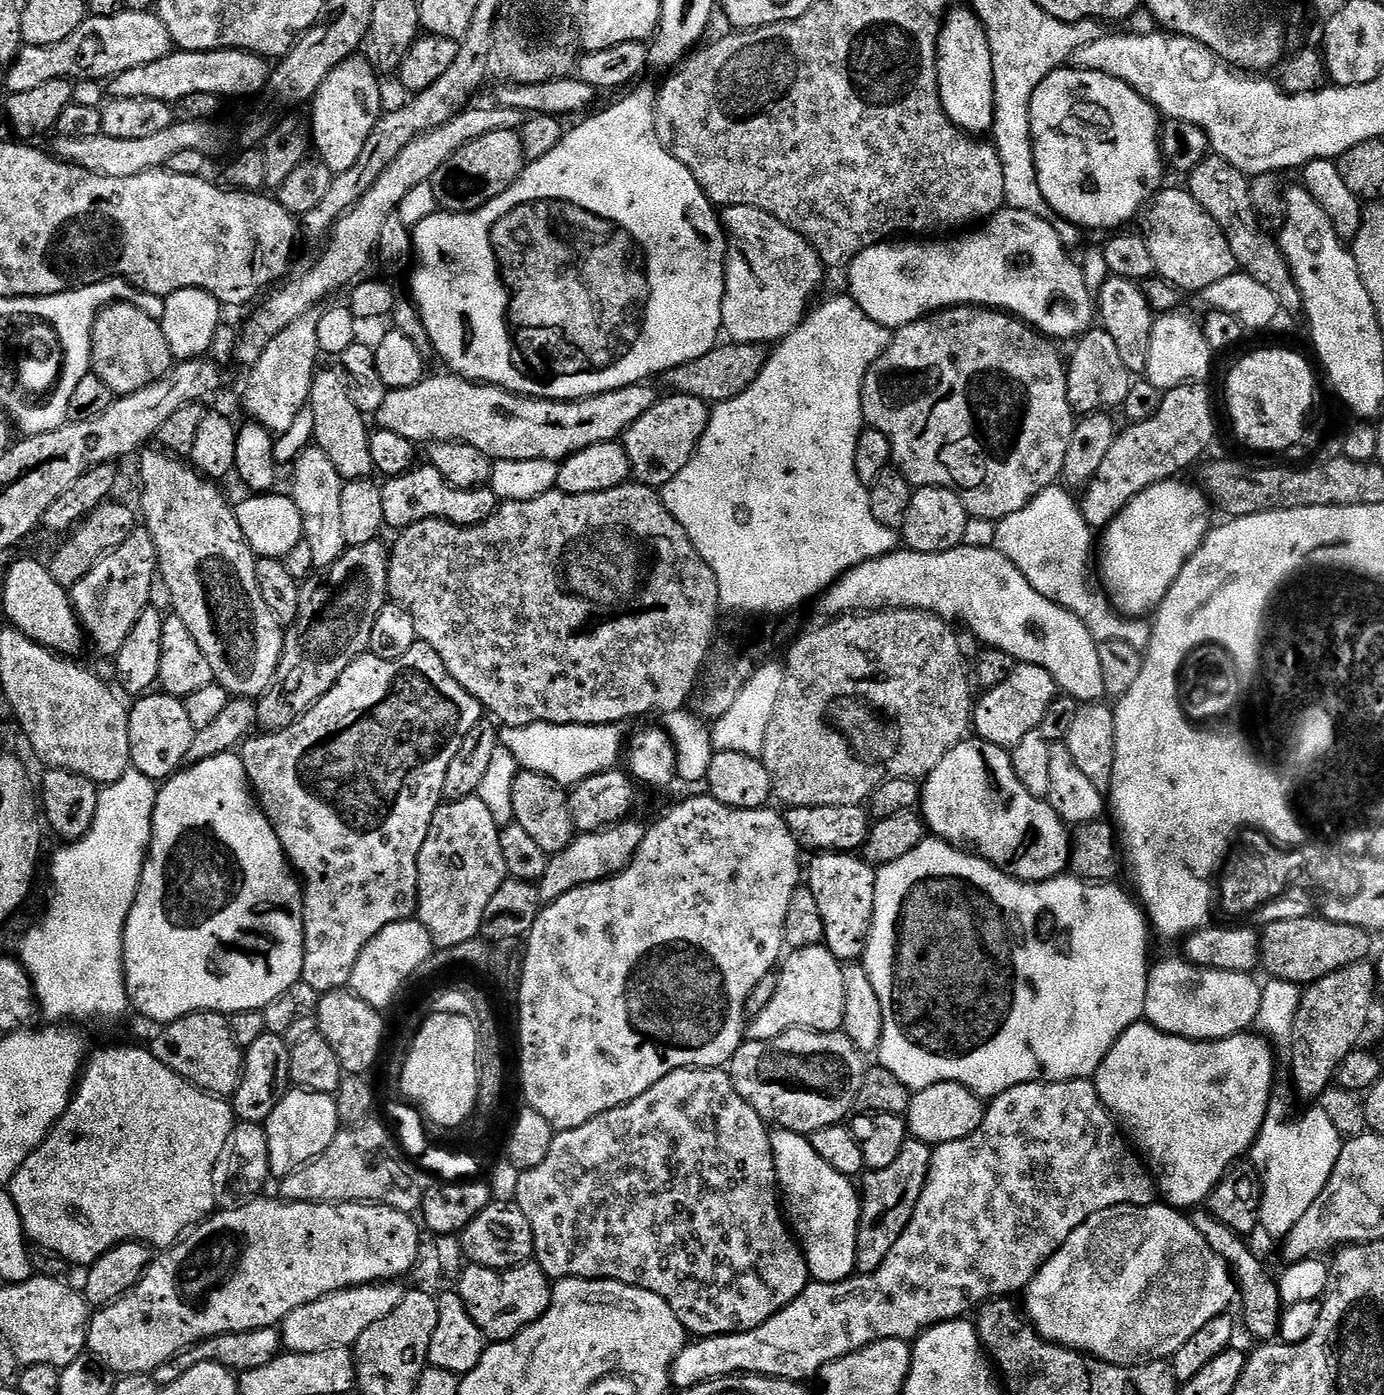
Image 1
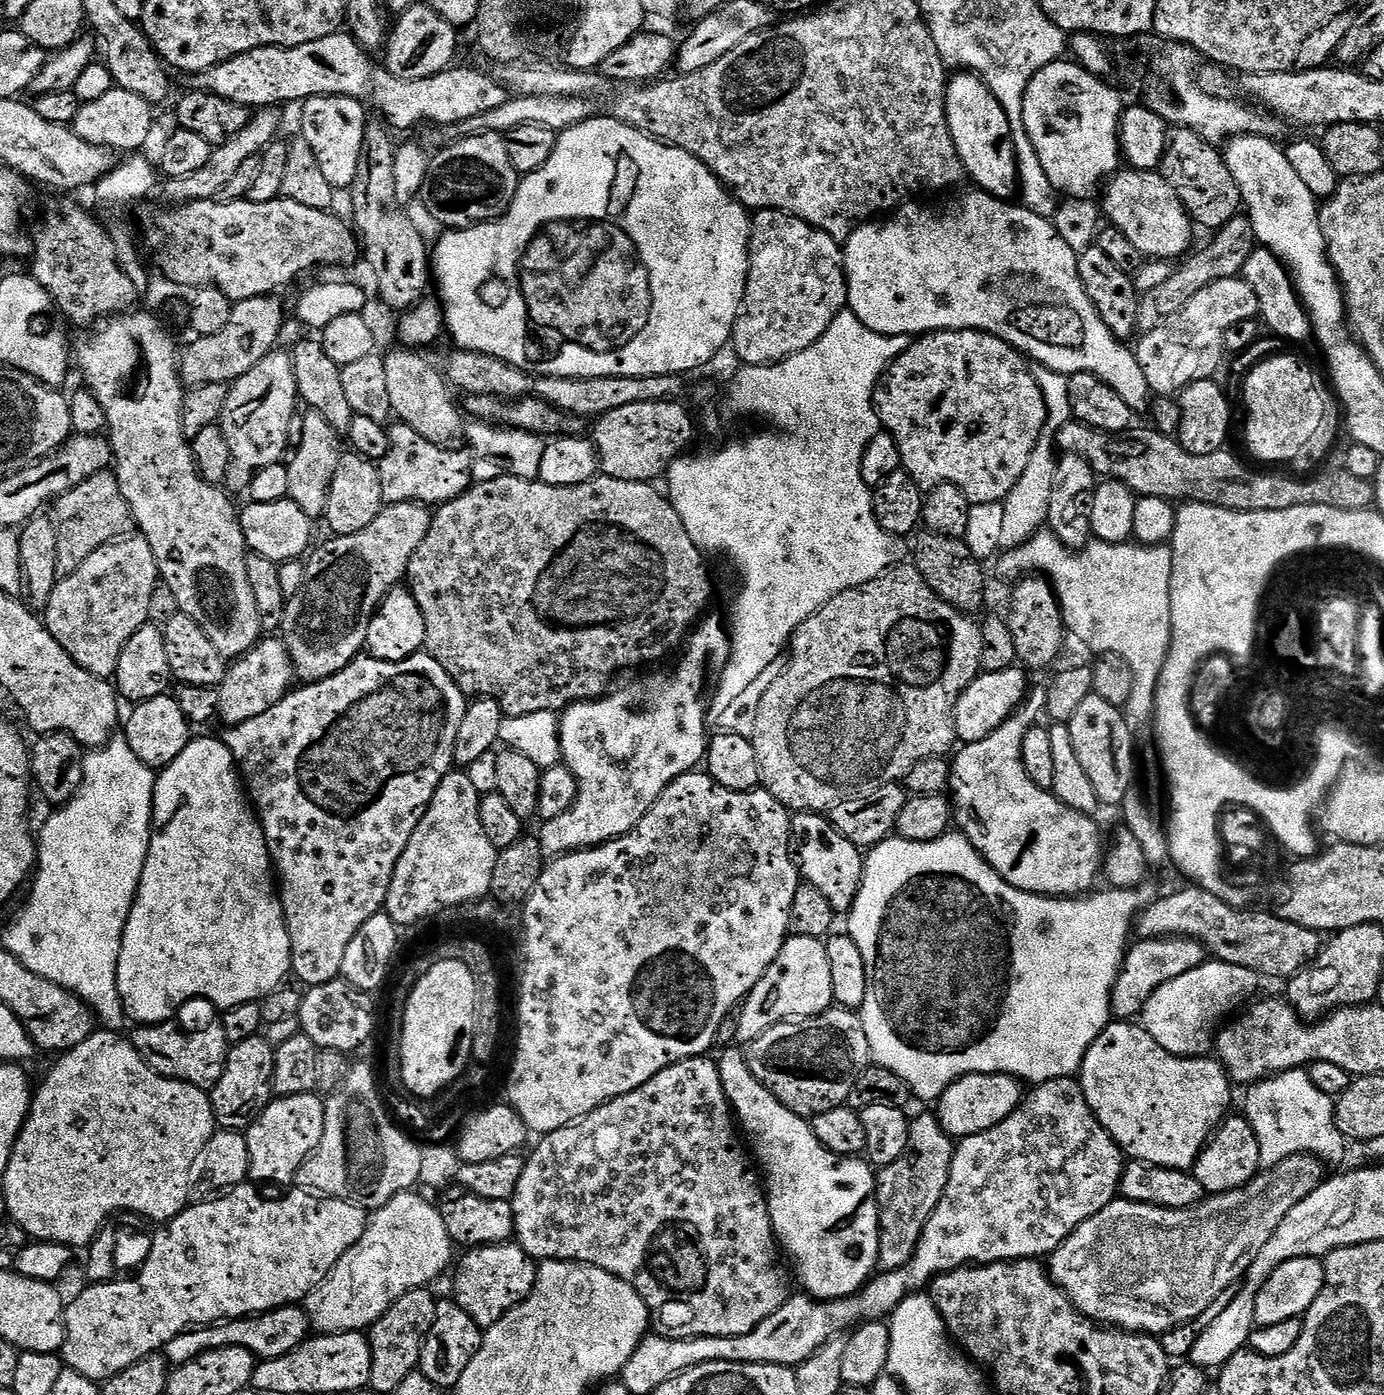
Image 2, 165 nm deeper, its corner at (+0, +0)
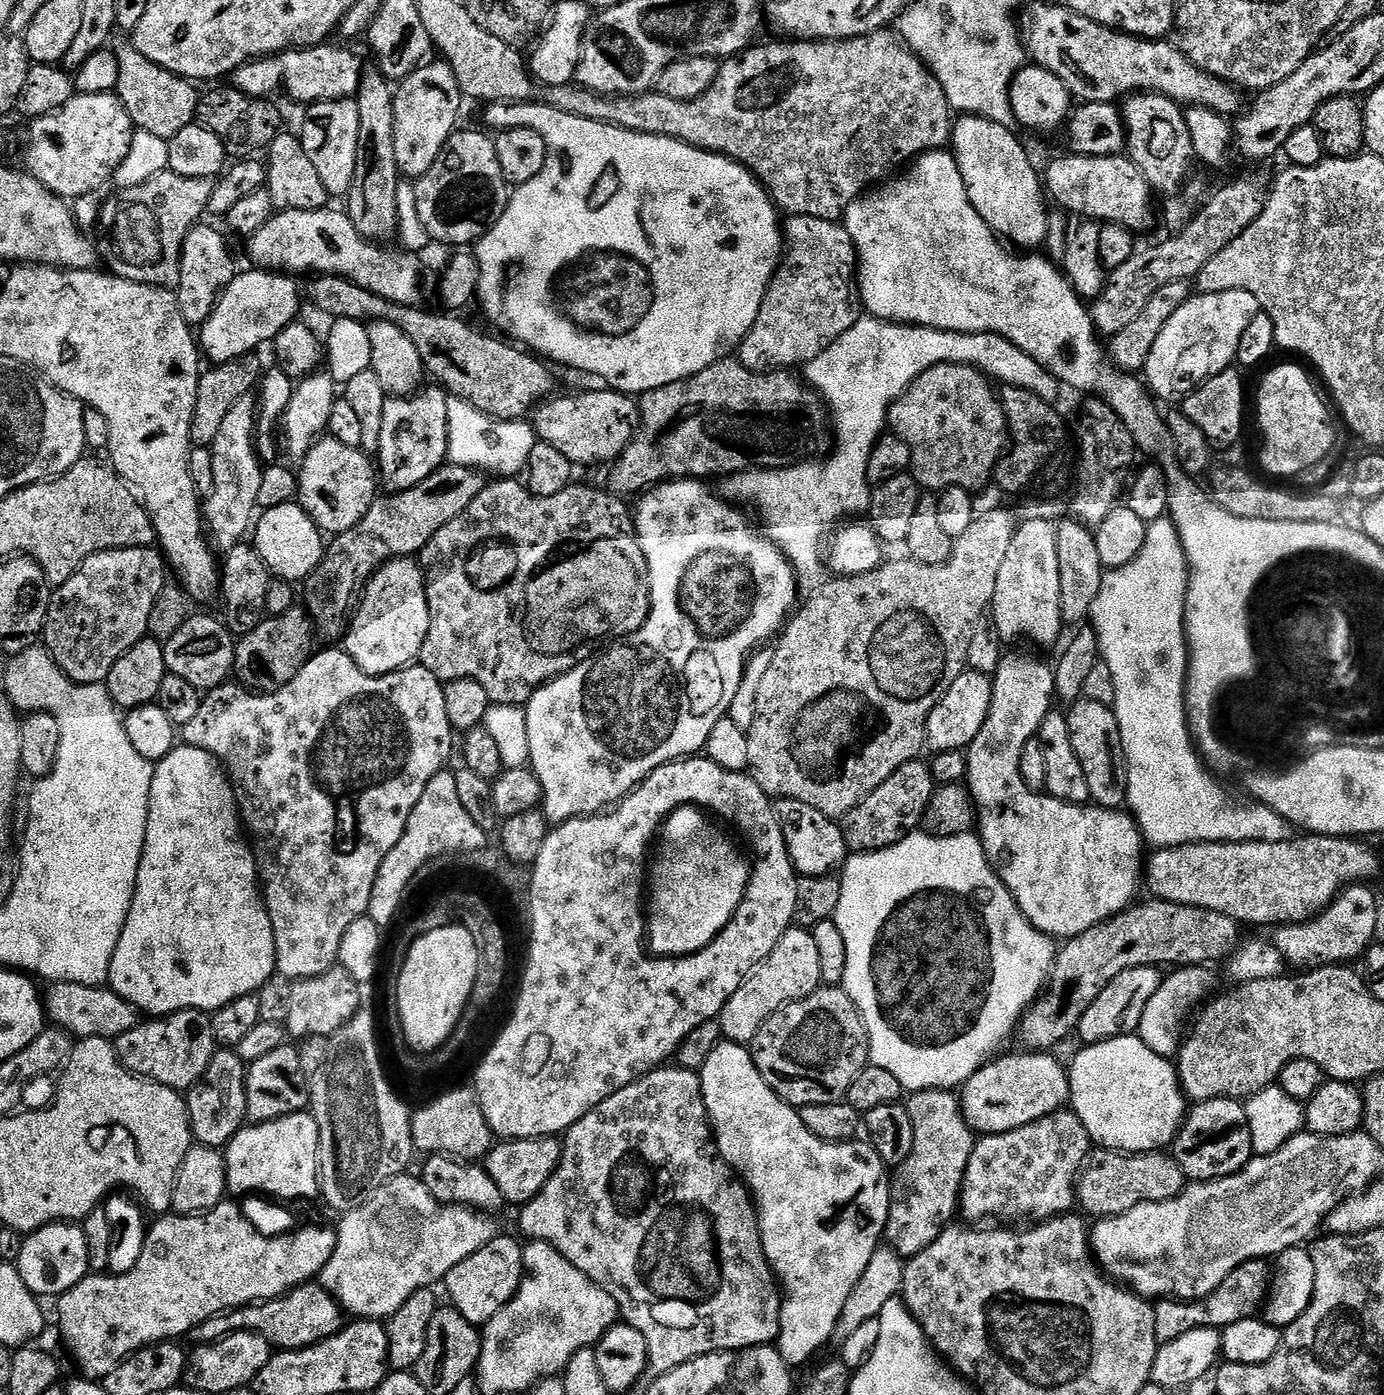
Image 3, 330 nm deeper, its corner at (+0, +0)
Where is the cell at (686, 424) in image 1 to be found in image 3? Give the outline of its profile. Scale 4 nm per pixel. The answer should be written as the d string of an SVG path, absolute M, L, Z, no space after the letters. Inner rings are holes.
M615 390L603 391L584 392L581 396L557 395L541 403L534 412L537 437L543 443L562 450L574 466L611 465L628 449L629 442L636 435L640 426L640 410L631 395Z

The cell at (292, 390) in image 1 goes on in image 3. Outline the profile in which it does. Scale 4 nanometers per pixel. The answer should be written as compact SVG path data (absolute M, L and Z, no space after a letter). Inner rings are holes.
M249 394L238 398L238 402L234 402L234 410L230 410L230 414L226 414L226 418L222 421L222 426L218 429L218 438L214 438L214 442L210 445L214 458L214 490L210 490L210 494L203 501L202 519L215 547L220 550L230 549L235 544L241 543L247 537L244 536L247 532L249 535L254 524L254 517L258 512L258 490L261 489L266 468L255 446L256 420L257 397Z

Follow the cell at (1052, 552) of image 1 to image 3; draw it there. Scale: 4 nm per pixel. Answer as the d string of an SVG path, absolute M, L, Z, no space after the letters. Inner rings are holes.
M1170 518L1151 521L1148 525L1146 542L1142 550L1138 550L1138 558L1121 568L1105 571L1102 590L1098 590L1098 598L1094 598L1094 606L1090 617L1090 627L1098 634L1102 663L1110 666L1110 675L1114 678L1114 711L1118 718L1118 726L1122 734L1122 750L1128 763L1127 768L1127 807L1140 828L1144 842L1153 849L1176 848L1178 845L1204 844L1214 841L1266 841L1282 842L1295 839L1296 829L1286 818L1282 818L1274 810L1264 805L1250 808L1232 798L1227 790L1216 780L1218 779L1205 764L1193 739L1188 726L1188 710L1184 706L1184 693L1188 682L1188 638L1184 630L1184 603L1188 597L1188 559L1180 541L1178 530Z

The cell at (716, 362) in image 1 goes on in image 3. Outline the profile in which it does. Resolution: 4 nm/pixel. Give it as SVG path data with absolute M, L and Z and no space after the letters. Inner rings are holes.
M316 274L306 286L306 300L320 312L336 320L390 322L414 342L418 354L422 354L424 371L432 376L439 387L447 390L455 399L473 404L493 420L524 420L541 402L547 401L557 391L553 369L541 357L501 338L487 336L471 328L456 314L423 312L423 307L402 306L390 302L369 288L358 286L341 276ZM444 315L444 316L443 316ZM500 339L500 340L499 340ZM508 343L508 344L507 344ZM548 368L549 369L548 369ZM553 391L553 392L552 392ZM552 392L552 393L551 393Z

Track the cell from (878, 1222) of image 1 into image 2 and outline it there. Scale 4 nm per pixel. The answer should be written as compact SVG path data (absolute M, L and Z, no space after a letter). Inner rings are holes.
M931 1111L915 1117L910 1126L910 1142L898 1162L876 1172L876 1205L878 1206L878 1268L880 1272L893 1272L914 1254L918 1238L922 1238L930 1214L938 1206L950 1178L953 1137L942 1130L940 1120Z

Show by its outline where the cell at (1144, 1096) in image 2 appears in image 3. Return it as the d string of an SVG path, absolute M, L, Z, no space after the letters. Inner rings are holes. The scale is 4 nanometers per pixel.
M1136 1034L1081 1049L1068 1068L1070 1108L1082 1118L1093 1145L1121 1154L1167 1149L1186 1115L1177 1065L1169 1057L1154 1054Z

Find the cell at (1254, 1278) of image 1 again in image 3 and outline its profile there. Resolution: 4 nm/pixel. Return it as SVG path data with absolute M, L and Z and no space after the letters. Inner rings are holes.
M1096 1150L1089 1155L1088 1163L1076 1181L1076 1199L1089 1217L1103 1218L1126 1214L1126 1210L1134 1210L1134 1206L1178 1198L1185 1187L1186 1177L1182 1166L1178 1166L1176 1157L1167 1151L1121 1154Z

